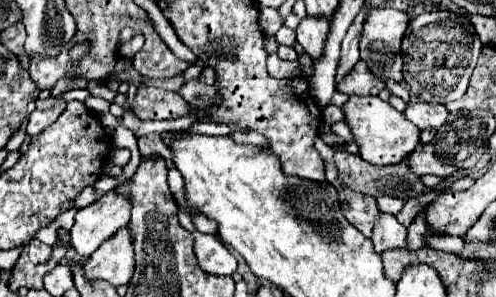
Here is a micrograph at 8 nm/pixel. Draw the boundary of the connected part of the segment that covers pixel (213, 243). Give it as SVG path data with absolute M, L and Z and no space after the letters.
M180 207L180 223L186 225L188 231L194 233L194 251L196 251L196 259L198 265L212 275L232 275L236 271L236 257L226 249L226 245L222 243L220 237L214 235L202 235L192 227L192 221L188 217L188 213Z

